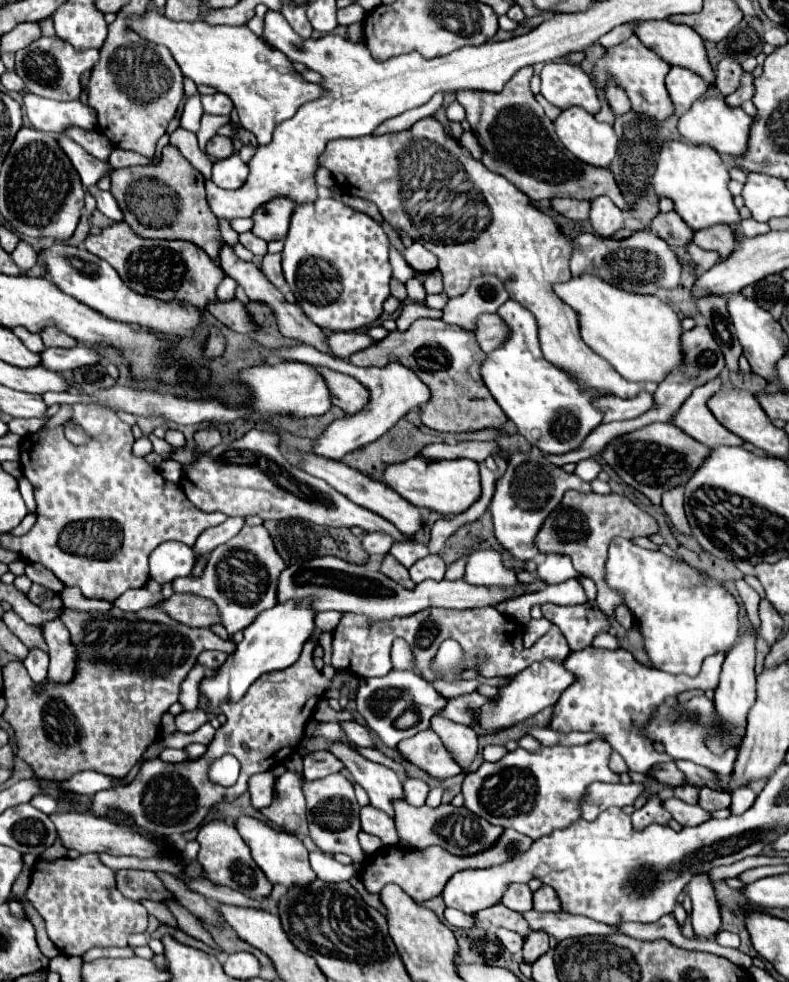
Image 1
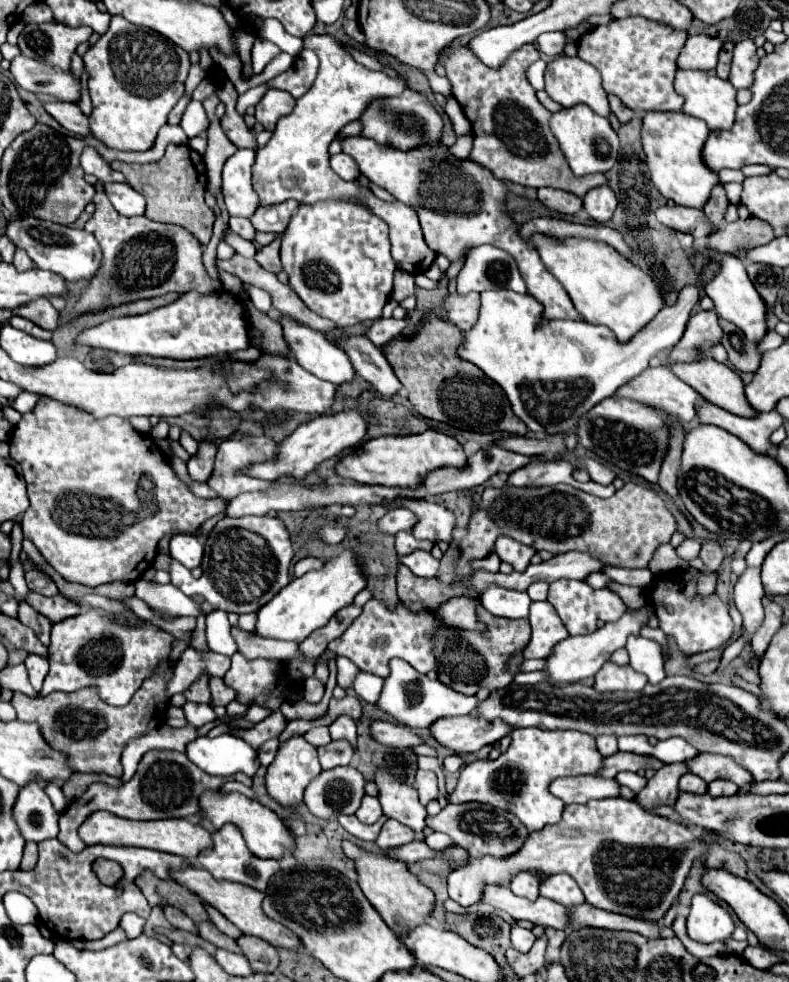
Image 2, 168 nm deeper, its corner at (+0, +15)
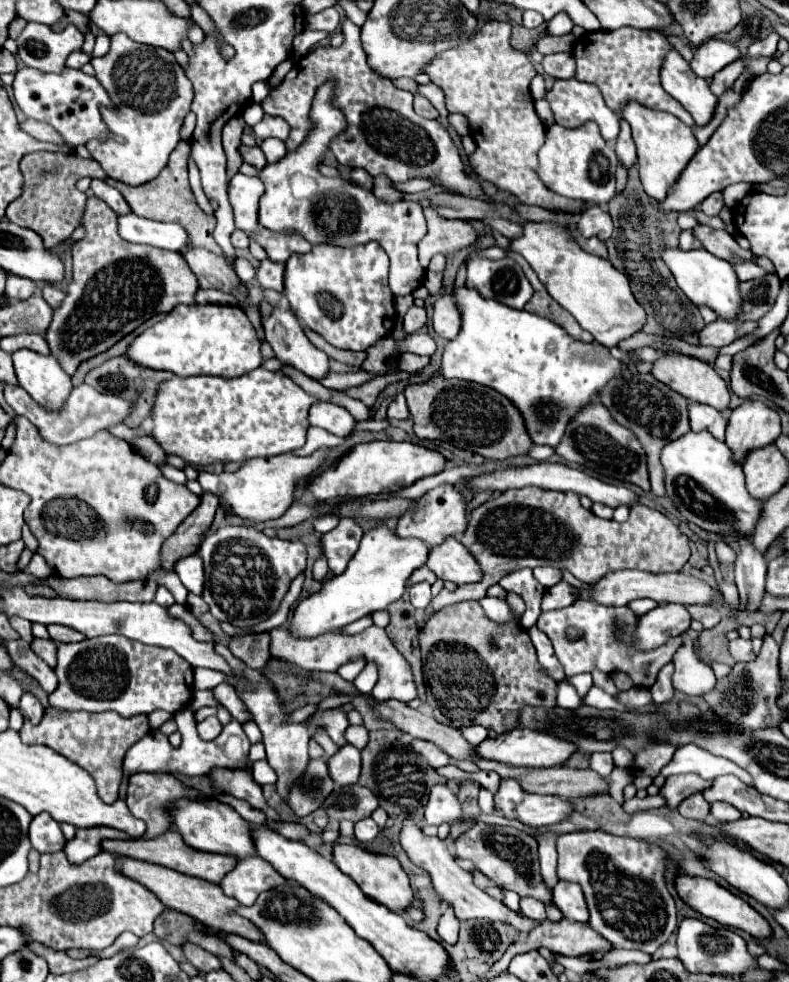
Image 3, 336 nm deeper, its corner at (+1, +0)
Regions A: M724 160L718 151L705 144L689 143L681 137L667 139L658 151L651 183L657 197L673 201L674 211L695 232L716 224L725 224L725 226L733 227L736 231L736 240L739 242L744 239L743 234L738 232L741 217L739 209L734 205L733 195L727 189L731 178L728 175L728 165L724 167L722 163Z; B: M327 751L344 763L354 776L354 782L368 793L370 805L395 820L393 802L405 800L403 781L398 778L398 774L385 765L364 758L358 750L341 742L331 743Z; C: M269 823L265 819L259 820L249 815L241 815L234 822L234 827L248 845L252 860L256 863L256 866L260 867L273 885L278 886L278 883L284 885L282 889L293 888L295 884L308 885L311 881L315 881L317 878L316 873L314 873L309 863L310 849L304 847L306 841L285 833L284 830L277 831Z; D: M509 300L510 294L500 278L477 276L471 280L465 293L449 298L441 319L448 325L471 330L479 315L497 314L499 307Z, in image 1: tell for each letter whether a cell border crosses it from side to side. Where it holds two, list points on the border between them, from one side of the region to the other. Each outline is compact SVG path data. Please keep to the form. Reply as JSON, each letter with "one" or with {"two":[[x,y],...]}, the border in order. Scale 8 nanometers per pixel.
{"A":"one","B":"one","C":"one","D":"one"}

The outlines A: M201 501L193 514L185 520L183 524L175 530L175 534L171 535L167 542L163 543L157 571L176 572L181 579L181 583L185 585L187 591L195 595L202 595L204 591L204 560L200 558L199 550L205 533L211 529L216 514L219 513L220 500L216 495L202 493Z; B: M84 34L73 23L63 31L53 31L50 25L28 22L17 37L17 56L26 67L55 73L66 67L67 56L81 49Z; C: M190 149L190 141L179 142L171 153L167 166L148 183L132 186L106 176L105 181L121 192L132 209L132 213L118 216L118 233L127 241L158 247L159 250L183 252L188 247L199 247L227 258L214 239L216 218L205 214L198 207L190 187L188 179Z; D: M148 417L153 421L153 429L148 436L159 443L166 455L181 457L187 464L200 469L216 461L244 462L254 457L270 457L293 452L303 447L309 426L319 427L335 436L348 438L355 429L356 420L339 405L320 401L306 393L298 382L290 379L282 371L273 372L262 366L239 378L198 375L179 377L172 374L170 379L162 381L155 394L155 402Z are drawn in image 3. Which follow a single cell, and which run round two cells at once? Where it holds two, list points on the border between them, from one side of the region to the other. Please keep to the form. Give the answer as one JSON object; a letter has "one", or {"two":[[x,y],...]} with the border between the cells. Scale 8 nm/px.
{"A":{"two":[[198,553],[182,558],[174,566],[175,570]]},"B":"one","C":{"two":[[132,213],[134,212],[139,216],[152,220],[178,222],[188,236],[189,246]]},"D":{"two":[[320,401],[316,402],[308,410],[307,420],[310,425]]}}

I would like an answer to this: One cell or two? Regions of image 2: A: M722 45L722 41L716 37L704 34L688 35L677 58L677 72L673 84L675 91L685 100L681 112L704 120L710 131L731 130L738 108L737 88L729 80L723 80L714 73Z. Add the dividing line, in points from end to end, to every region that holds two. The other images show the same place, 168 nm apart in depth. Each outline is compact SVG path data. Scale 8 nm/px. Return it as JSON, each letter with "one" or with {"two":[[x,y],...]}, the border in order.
{"A":{"two":[[677,69],[695,70],[713,72]]}}

